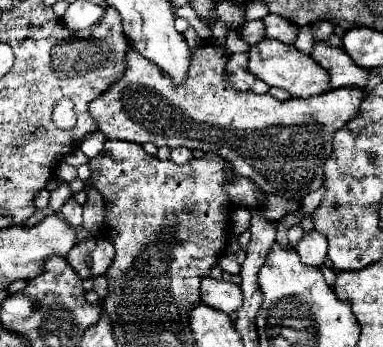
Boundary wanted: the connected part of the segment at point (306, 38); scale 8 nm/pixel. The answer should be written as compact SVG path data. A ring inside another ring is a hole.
M300 27L294 47L296 47L298 51L302 51L302 53L310 53L310 51L312 51L312 45L314 45L314 37L312 37L310 27Z

